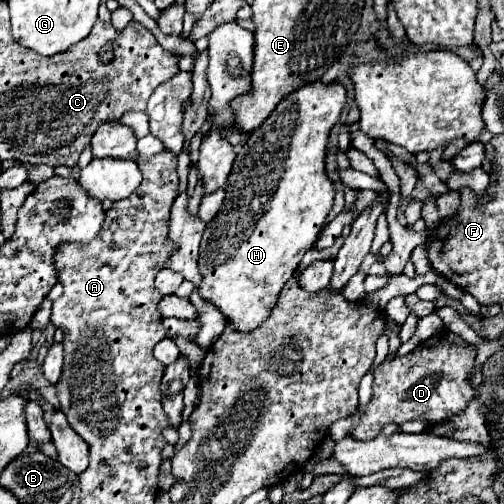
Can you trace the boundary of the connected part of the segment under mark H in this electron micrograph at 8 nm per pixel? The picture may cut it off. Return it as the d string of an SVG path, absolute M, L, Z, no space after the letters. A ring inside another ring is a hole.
M316 80L300 86L278 102L262 126L248 134L246 144L242 144L236 154L232 172L226 180L228 202L224 202L216 218L206 224L200 242L200 274L204 280L198 286L200 296L212 302L236 330L248 332L264 322L278 292L288 278L296 274L302 256L312 248L326 222L334 202L334 184L326 172L326 146L344 104L346 88L340 82L324 84L322 80Z

